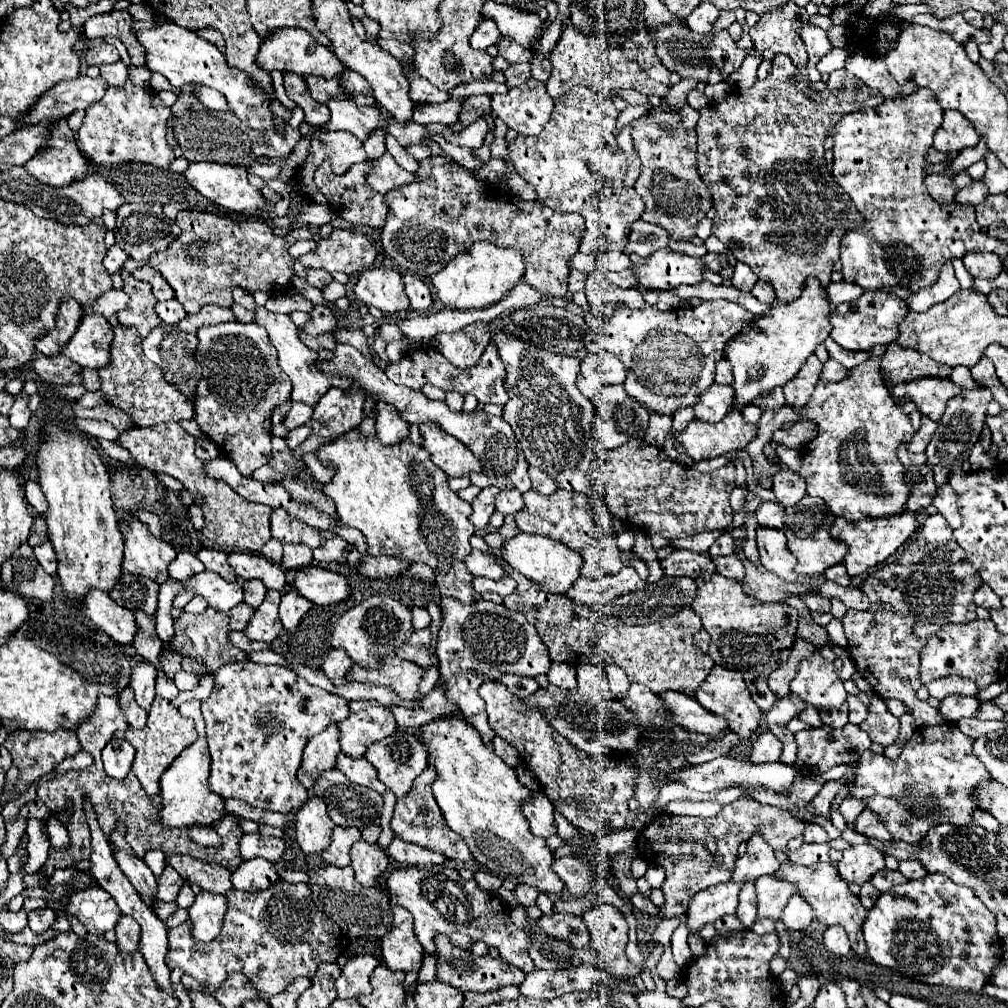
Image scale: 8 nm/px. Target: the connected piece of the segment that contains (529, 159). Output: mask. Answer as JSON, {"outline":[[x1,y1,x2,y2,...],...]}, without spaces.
{"outline":[[590,79,593,87,588,88,578,85,576,89,570,89,564,93,564,97,554,105,550,121,544,125,544,131,536,137,524,137,518,135,518,139,510,145,510,157,516,167,516,173,524,177,528,183,534,185,538,201,548,205,556,211,568,211,568,213,580,213,584,217,584,233,580,241,580,251,592,253,596,251,596,239,604,239,610,243,622,243,626,241,630,233,630,223,640,219,644,211,644,201,636,193,634,187,624,185,624,175,630,167,626,153,618,147,614,137,614,124,612,118,608,118,598,101,611,98,619,90,626,89,626,83,610,83,610,79]]}

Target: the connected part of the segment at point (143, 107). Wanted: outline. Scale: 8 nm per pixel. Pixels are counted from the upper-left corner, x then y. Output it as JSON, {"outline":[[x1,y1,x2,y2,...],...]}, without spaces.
{"outline":[[132,83,124,87,108,85,104,99,92,105,84,115,84,123,78,129,78,147,100,167,118,167,120,161,140,161,152,163,158,169,170,169,170,163,176,159,174,149,166,141,170,117,170,107,162,103,154,89,136,87]]}

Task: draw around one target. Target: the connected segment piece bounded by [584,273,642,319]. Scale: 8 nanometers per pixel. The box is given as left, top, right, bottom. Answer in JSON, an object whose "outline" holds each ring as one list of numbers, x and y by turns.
{"outline":[[590,273,586,279,586,289,584,289,590,309,594,315,600,319,610,319,614,313,616,303,641,303,642,294,636,289,623,290,619,287,612,287,610,281,602,273]]}

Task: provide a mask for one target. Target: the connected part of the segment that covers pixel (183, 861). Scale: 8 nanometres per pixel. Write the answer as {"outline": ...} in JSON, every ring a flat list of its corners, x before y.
{"outline":[[172,855,166,859,170,867,174,867,188,883,196,883,200,889,216,895,224,895,233,888,231,871,216,863,200,861,190,855]]}

